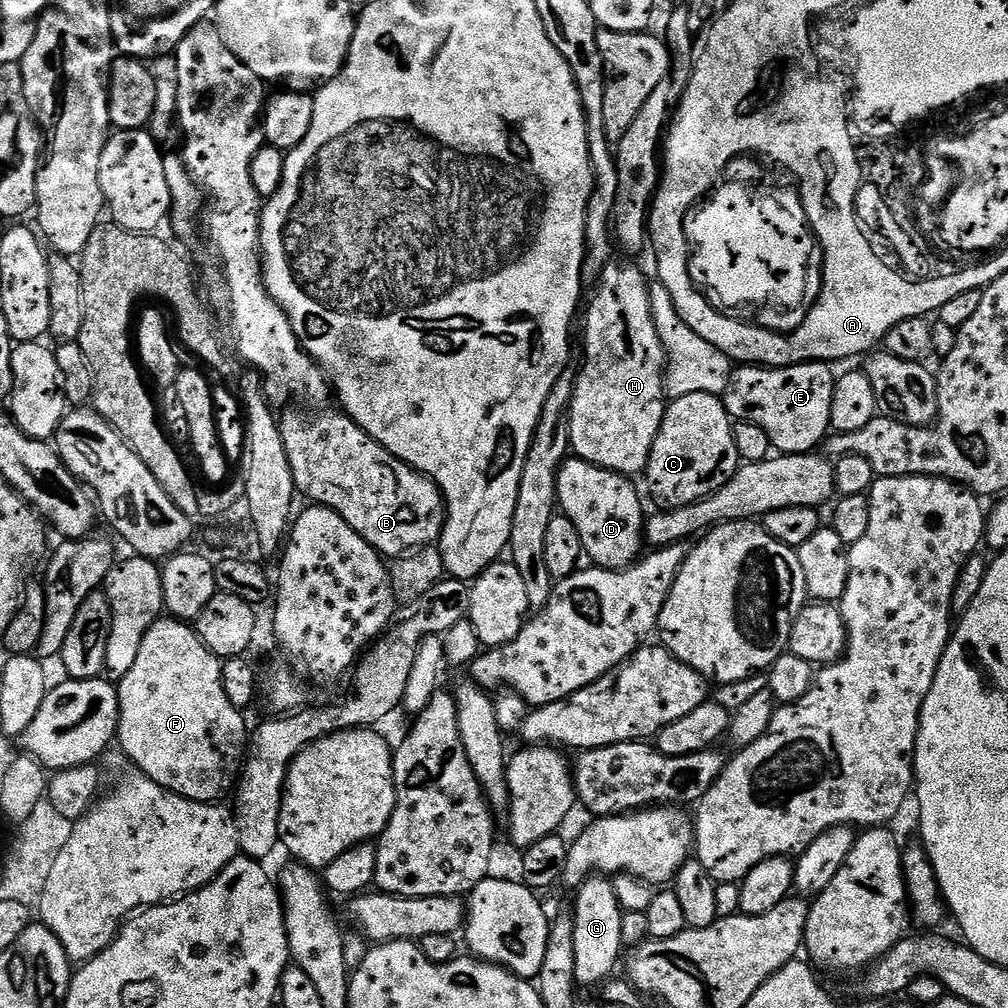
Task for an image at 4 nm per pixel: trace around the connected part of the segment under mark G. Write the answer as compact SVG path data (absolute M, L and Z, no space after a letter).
M589 878L575 889L576 905L570 909L574 922L574 970L577 985L603 985L604 981L617 971L622 960L622 949L625 947L622 938L622 918L618 898L615 896L613 881L608 878Z

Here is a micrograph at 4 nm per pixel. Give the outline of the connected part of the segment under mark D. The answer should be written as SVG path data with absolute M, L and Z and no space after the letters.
M579 458L564 461L556 474L556 502L559 511L574 522L582 538L584 556L595 567L619 570L637 563L640 547L645 547L646 511L631 479L619 472L607 472Z

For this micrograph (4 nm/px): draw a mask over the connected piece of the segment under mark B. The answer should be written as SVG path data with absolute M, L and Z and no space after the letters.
M296 412L279 417L297 493L313 505L337 512L385 558L403 558L435 545L446 519L440 488L374 442L349 416L339 415L312 421Z

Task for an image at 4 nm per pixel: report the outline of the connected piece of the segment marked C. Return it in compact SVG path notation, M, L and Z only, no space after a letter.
M709 393L686 394L665 407L664 421L654 438L646 469L657 509L671 510L705 500L736 473L742 461L738 446L734 446L733 423L723 399Z

